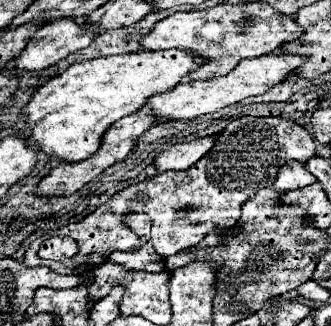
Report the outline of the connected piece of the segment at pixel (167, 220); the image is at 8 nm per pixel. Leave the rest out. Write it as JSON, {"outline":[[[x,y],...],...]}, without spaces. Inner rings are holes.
{"outline":[[[237,118],[231,120],[229,126],[217,136],[215,146],[195,164],[191,170],[175,172],[167,170],[157,176],[145,178],[139,184],[133,184],[121,192],[117,192],[113,198],[109,198],[105,204],[101,204],[93,214],[85,216],[77,224],[69,224],[61,230],[47,232],[41,238],[33,240],[23,256],[23,264],[27,266],[39,266],[45,264],[57,274],[83,274],[107,260],[107,256],[115,250],[135,250],[137,242],[133,242],[133,232],[123,226],[123,216],[129,212],[143,212],[149,214],[153,220],[151,240],[157,254],[163,258],[173,256],[179,250],[197,246],[207,232],[213,232],[215,228],[233,228],[241,216],[241,206],[247,200],[247,196],[253,196],[257,190],[263,190],[275,182],[275,176],[279,168],[289,162],[307,162],[315,156],[315,142],[311,134],[299,126],[293,120],[285,118]],[[193,204],[193,210],[179,220],[177,210]],[[53,234],[71,236],[79,244],[76,260],[65,262],[43,262],[37,256],[37,250],[43,240],[51,238]]]}

